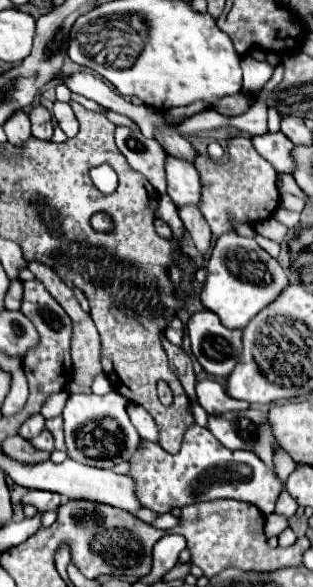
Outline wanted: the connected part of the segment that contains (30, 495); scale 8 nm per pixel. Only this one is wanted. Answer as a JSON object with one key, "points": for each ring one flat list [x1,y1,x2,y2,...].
{"points":[[26,491,22,497,22,505,34,505,38,511,56,511,62,503,60,495,50,491]]}

